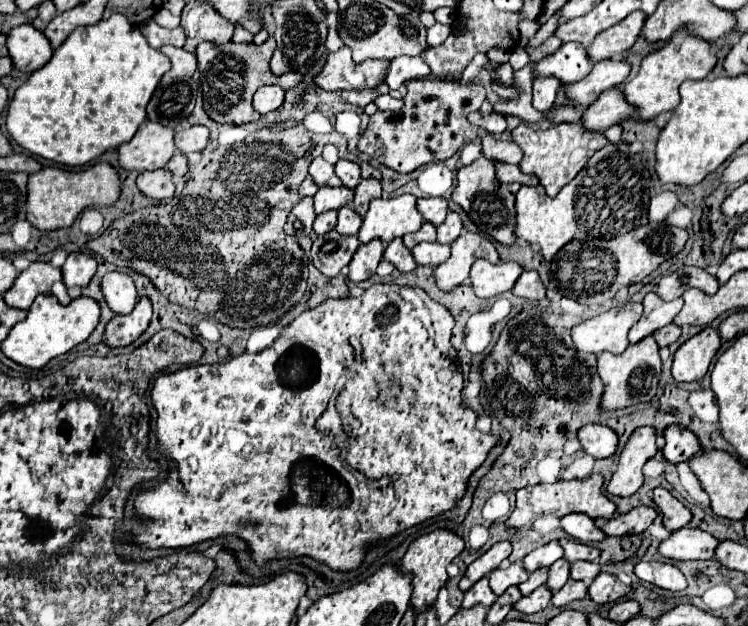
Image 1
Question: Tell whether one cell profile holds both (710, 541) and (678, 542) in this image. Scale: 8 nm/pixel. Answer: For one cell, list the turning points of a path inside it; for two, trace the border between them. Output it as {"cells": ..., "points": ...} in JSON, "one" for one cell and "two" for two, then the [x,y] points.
{"cells":"one","points":[[694,541]]}

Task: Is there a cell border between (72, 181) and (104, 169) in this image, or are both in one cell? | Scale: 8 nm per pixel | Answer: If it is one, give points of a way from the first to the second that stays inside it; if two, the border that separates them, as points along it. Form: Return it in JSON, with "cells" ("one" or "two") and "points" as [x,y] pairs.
{"cells":"one","points":[[90,180]]}

